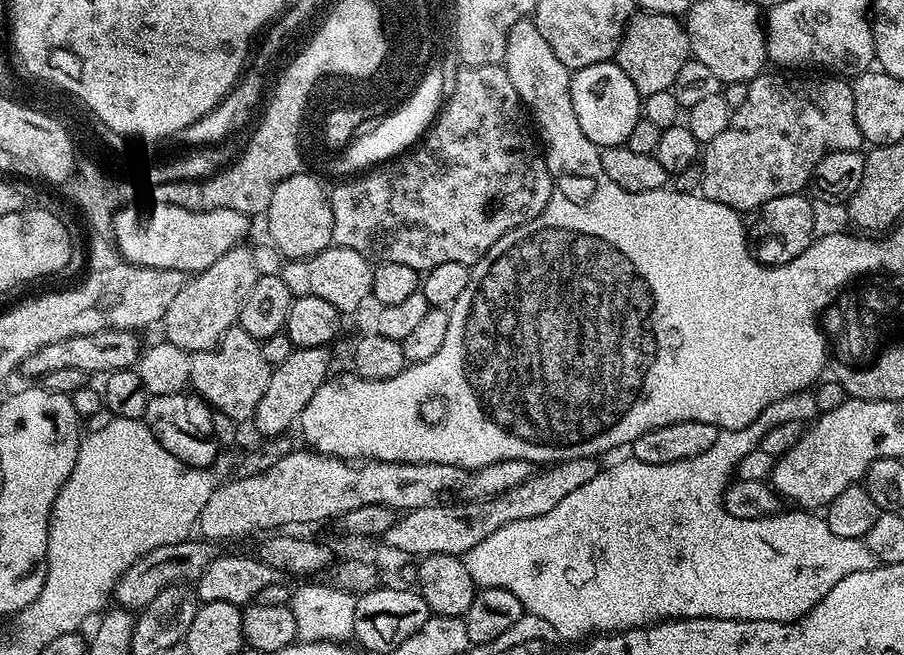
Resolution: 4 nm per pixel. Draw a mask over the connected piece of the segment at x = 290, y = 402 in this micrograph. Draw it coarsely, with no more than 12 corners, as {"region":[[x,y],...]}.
{"region":[[327,347],[275,365],[258,401],[261,437],[283,437],[330,375]]}

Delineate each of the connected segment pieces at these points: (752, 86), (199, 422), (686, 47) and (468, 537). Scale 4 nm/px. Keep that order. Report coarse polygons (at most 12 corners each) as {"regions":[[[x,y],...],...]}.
{"regions":[[[765,70],[702,152],[741,214],[866,141],[851,83]],[[182,391],[149,396],[142,419],[192,468],[217,463],[213,409]],[[637,11],[614,62],[641,97],[692,56],[677,17]],[[570,458],[489,500],[405,511],[382,537],[409,557],[459,556],[554,510],[602,471]]]}

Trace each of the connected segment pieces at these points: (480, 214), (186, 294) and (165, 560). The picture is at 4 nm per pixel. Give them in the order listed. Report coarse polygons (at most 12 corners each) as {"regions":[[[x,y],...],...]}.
{"regions":[[[503,64],[415,147],[331,189],[335,247],[423,274],[542,214]],[[231,248],[189,279],[162,321],[189,354],[216,348],[257,279]],[[189,538],[133,563],[113,588],[115,603],[138,612],[162,589],[195,582],[220,554]]]}

